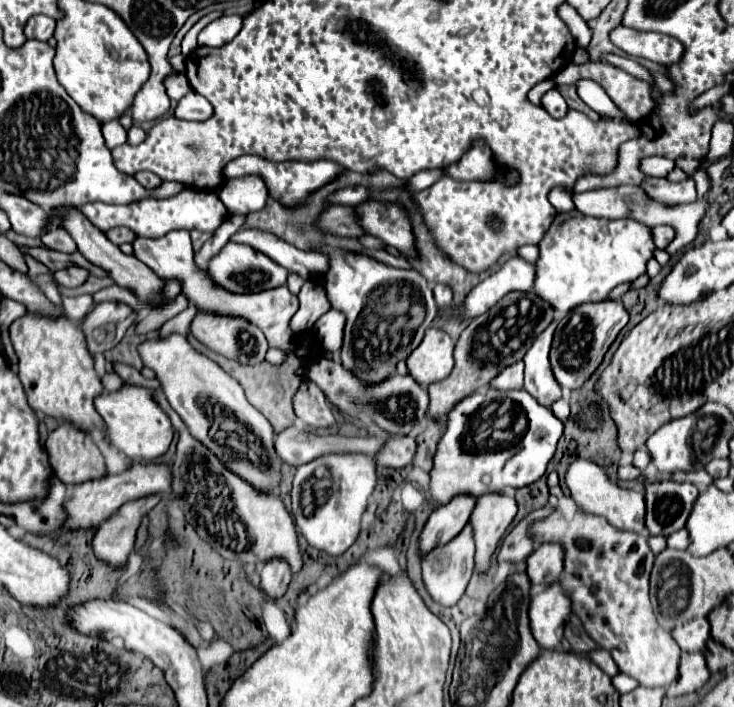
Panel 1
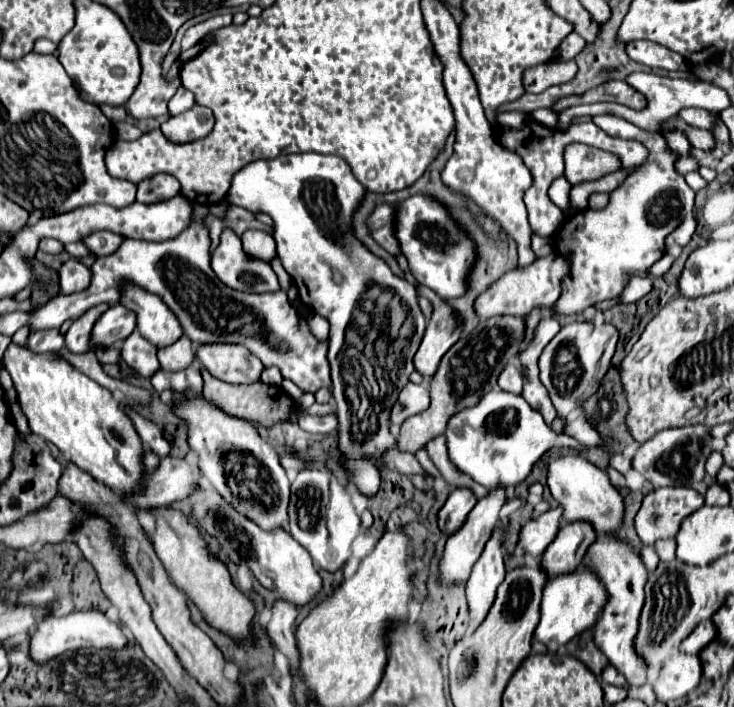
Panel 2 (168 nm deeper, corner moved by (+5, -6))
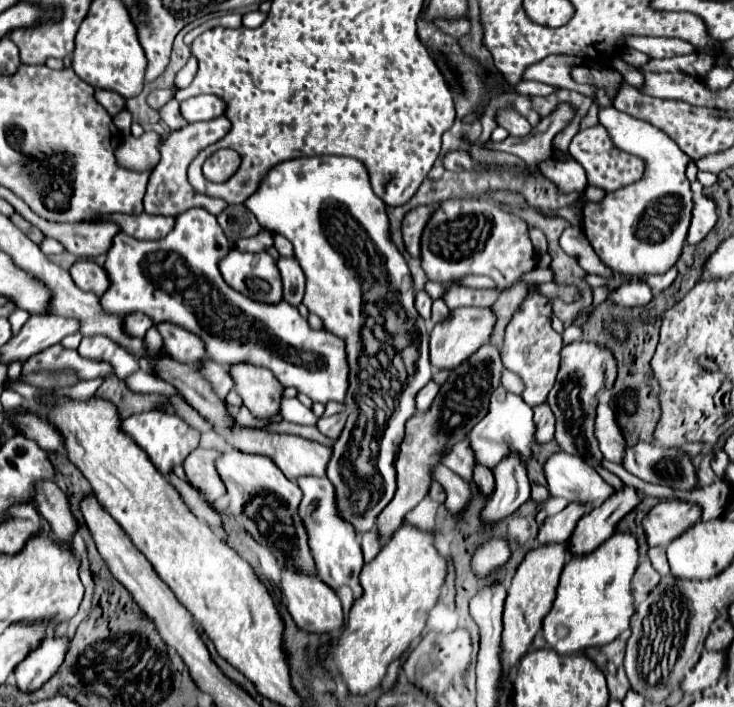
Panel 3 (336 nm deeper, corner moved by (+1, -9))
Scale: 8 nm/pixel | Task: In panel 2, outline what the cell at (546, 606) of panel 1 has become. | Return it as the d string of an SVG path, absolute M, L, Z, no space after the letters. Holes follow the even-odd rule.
M586 566L574 570L574 574L564 574L560 578L550 578L544 588L542 598L542 618L536 626L534 638L546 644L550 650L568 644L574 636L582 634L596 626L596 618L600 618L600 610L608 602L608 592L600 578Z

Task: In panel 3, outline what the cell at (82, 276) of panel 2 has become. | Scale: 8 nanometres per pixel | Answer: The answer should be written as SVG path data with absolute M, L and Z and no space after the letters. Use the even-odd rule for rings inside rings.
M76 261L70 267L70 275L76 283L76 287L80 287L82 291L90 291L96 293L98 297L108 289L110 281L104 273L102 267L98 267L94 261Z

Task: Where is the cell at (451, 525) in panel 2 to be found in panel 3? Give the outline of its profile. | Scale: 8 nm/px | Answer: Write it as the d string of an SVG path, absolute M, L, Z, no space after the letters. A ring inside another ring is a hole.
M476 465L476 467L474 467L474 483L478 485L480 493L488 497L488 495L494 491L494 475L492 475L492 471Z

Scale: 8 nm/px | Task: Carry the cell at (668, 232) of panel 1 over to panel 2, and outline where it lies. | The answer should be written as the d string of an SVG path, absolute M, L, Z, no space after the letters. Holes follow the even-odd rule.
M684 204L684 220L682 224L666 238L666 246L672 246L672 244L680 244L680 246L686 246L696 230L696 218L694 217L694 204Z

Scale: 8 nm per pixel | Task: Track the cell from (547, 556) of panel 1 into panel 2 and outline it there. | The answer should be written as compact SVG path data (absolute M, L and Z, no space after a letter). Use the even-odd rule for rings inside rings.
M568 522L560 528L556 540L542 556L542 568L548 576L570 574L582 564L588 546L596 540L596 532L588 522Z

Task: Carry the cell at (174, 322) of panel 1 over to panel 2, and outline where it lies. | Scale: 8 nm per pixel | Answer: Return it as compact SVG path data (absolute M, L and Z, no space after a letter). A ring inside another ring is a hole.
M182 336L176 344L172 344L168 348L160 348L158 360L160 360L160 366L164 370L184 370L194 360L192 342L188 342L188 338Z

